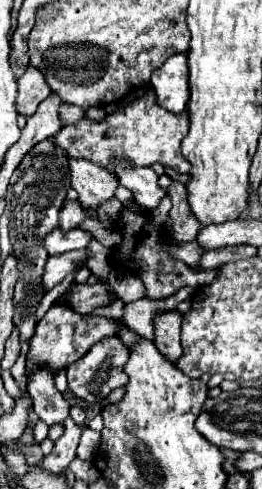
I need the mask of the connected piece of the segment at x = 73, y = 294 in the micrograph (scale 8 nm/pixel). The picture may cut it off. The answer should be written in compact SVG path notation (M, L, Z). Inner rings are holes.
M75 284L63 296L63 302L79 314L89 314L95 308L109 304L109 300L111 298L105 284L93 284L93 286Z

